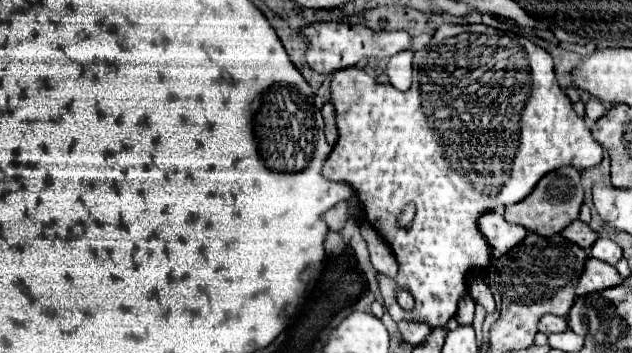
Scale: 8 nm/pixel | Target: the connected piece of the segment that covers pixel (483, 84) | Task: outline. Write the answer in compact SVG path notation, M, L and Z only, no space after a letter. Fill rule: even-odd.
M466 24L460 28L458 26L442 26L440 30L436 30L436 34L428 42L428 46L424 50L414 52L414 76L412 76L410 90L398 92L392 86L378 84L370 74L366 74L360 68L344 68L344 70L338 70L332 74L330 102L336 110L338 142L324 162L322 176L326 180L344 182L344 184L352 186L354 194L358 196L358 200L366 212L366 218L370 220L374 230L388 242L390 250L394 252L394 258L398 262L398 274L396 274L396 278L384 278L384 274L378 274L378 286L380 286L380 294L384 298L386 310L396 320L414 320L414 322L424 322L428 326L444 326L450 318L454 318L456 308L458 308L458 300L466 290L466 272L470 268L488 266L488 262L490 262L490 246L476 226L476 220L480 218L480 214L494 210L498 206L510 206L510 204L524 200L532 192L536 182L544 174L548 174L550 170L556 170L562 166L574 166L576 170L584 170L584 168L598 166L602 160L600 144L592 138L590 130L584 126L584 120L572 110L570 98L566 96L566 92L558 86L558 82L554 78L552 56L546 50L542 50L540 46L532 44L528 38L522 38L518 34L512 34L512 32L502 32L502 30L484 26L484 24ZM410 202L416 204L416 218L414 218L412 226L408 230L404 230L396 224L396 218L404 210L404 206ZM396 288L406 288L412 292L412 296L416 300L416 306L412 310L402 310L396 304L396 298L394 298Z

